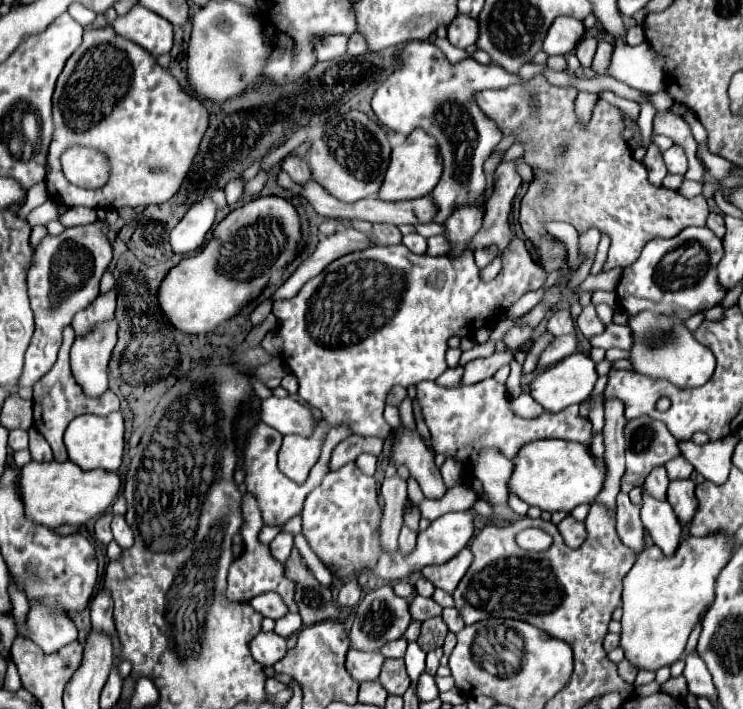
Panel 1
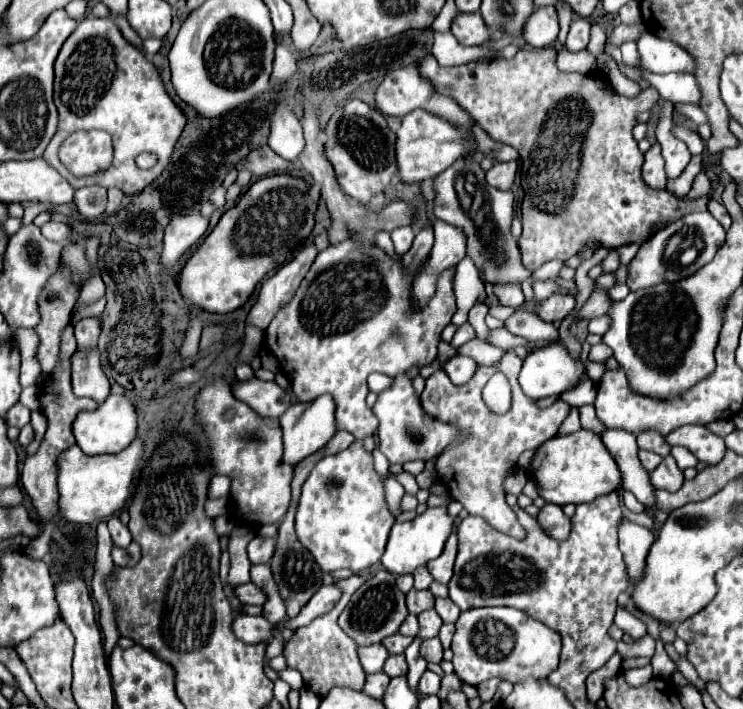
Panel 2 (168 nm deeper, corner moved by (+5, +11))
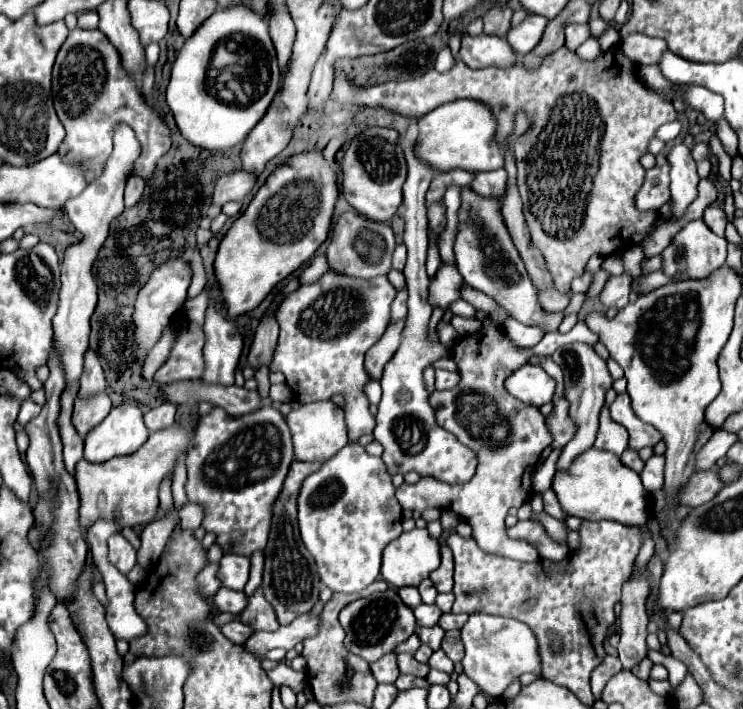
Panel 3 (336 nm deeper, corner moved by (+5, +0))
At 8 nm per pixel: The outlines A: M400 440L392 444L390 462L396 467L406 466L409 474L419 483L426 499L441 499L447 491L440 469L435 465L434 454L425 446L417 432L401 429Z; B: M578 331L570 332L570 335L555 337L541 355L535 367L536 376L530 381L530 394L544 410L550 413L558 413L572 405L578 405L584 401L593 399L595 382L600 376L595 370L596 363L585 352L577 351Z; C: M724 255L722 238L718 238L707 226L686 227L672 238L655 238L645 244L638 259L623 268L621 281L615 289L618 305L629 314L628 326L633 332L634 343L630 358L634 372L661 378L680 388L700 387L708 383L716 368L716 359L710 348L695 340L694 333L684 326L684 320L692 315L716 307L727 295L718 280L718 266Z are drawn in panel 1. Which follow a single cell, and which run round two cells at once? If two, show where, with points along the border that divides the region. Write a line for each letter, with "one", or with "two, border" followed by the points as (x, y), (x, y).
A: one
B: two, border (576, 352), (572, 352), (555, 364), (536, 372)
C: two, border (629, 316), (641, 310), (651, 310), (657, 314), (672, 315), (683, 320)

